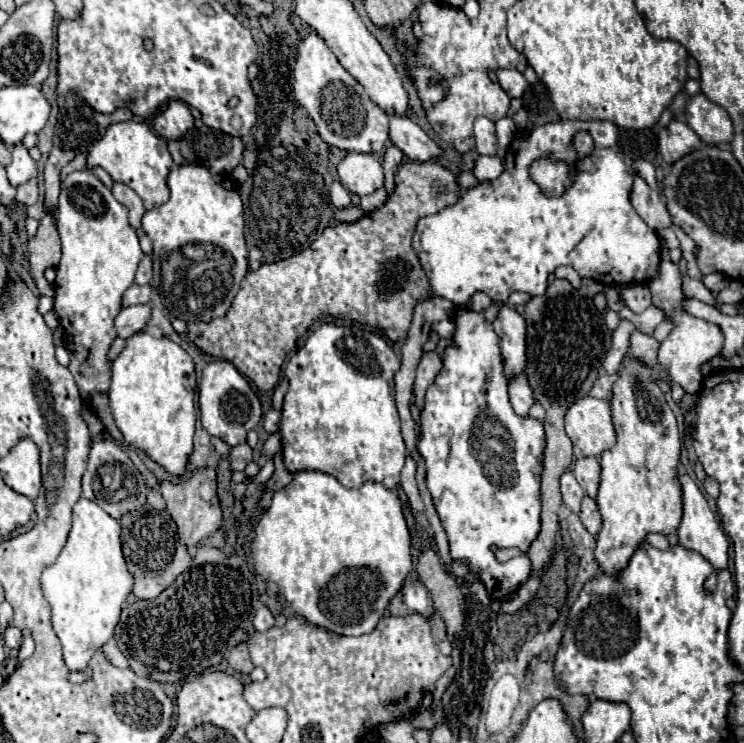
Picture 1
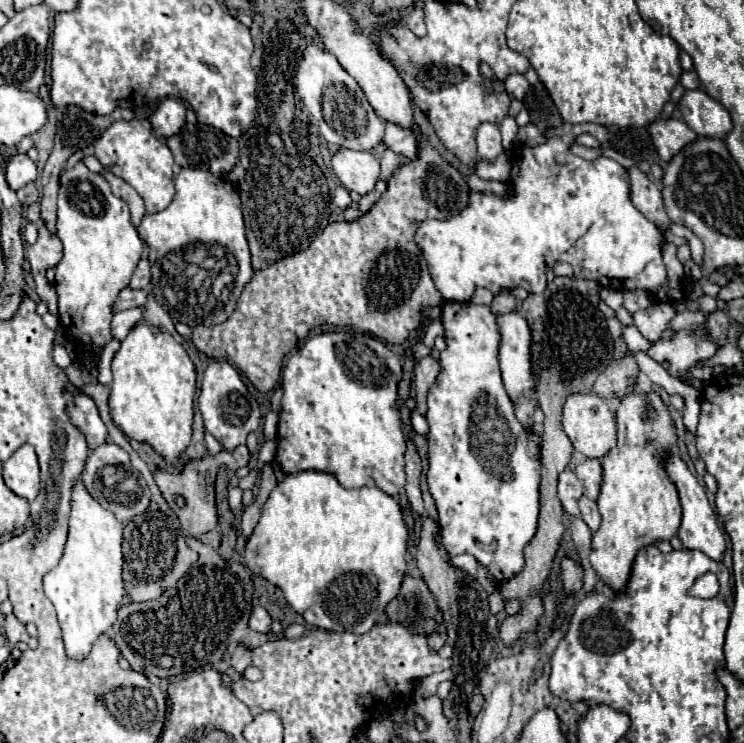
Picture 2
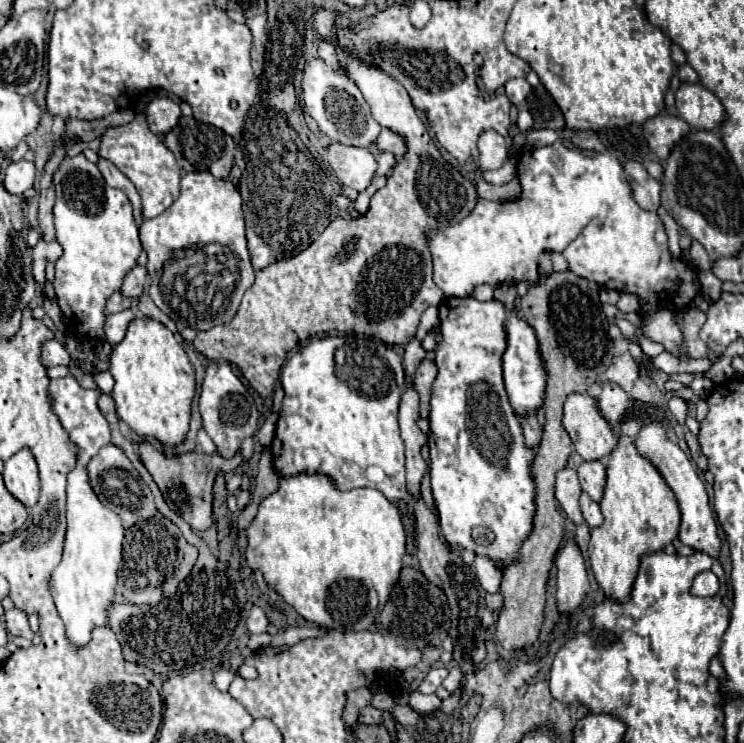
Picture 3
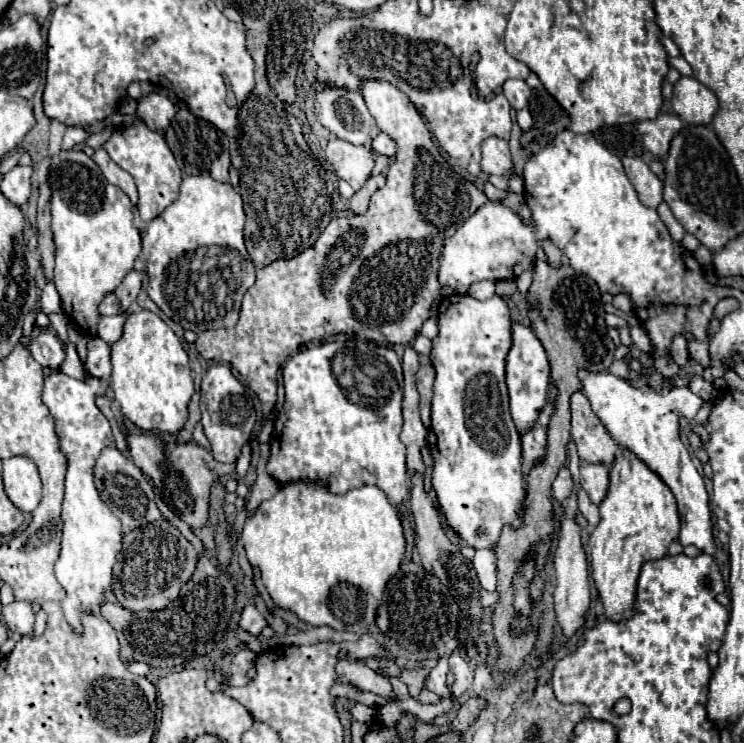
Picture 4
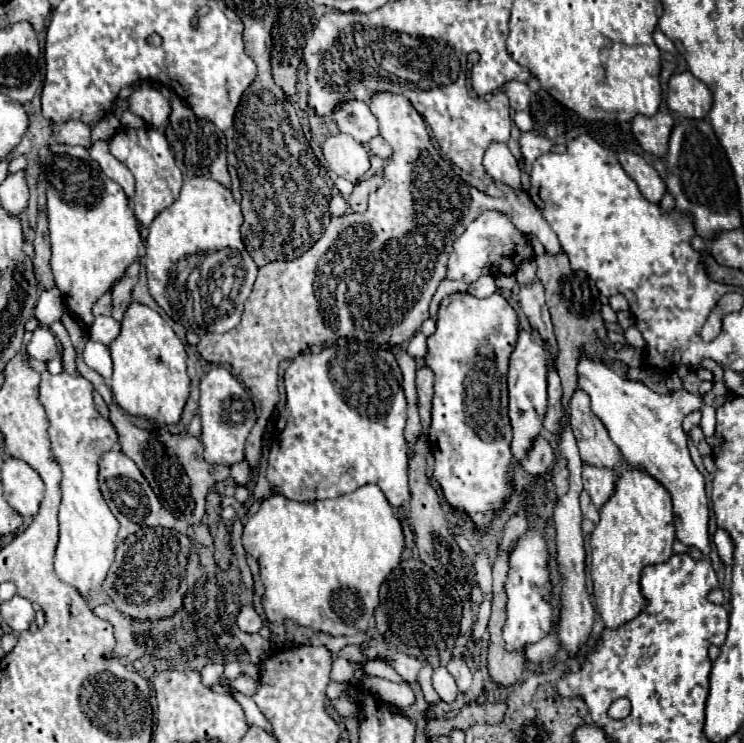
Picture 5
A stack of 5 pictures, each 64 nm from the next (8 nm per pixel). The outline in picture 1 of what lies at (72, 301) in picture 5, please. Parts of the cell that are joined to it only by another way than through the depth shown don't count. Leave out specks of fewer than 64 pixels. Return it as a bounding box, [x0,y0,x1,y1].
[54,168,144,402]

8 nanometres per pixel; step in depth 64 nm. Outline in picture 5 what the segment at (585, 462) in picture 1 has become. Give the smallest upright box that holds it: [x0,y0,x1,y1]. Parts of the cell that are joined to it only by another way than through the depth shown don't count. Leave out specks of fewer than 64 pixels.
[584,464,616,508]

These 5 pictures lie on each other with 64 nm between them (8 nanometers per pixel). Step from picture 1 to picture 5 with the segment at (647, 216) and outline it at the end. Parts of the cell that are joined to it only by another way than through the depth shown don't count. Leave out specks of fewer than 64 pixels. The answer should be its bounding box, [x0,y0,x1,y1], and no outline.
[618,152,666,202]

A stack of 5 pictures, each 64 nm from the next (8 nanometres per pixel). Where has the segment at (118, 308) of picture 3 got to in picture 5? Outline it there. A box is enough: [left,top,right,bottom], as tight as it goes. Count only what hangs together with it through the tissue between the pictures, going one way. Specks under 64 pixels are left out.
[92,292,112,316]

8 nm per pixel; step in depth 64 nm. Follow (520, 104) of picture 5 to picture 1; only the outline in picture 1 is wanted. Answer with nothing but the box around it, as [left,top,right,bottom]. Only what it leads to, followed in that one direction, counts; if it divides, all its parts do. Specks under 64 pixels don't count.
[498,70,528,98]

